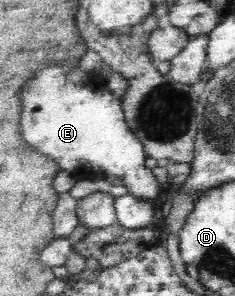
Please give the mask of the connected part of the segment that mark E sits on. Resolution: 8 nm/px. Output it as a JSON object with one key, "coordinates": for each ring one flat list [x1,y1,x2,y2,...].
{"coordinates":[[80,65,74,71,64,71,62,67,40,71,40,75,24,87,22,135,26,143,44,151,44,155,50,155,64,171,74,175,103,171,108,177,119,179,120,185,124,185,133,198,148,202,152,209,156,209,148,228,154,230,154,244,164,244,158,203,161,184,146,167,148,156,143,143,126,123,122,100,108,90,101,77,93,77]]}

